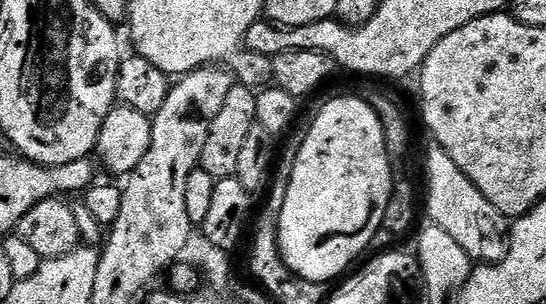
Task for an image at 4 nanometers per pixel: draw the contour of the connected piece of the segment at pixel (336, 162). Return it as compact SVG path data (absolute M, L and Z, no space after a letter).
M339 96L315 116L291 164L287 193L279 204L279 249L289 270L309 284L338 281L384 227L393 187L393 161L387 155L383 123L375 107L359 96Z

